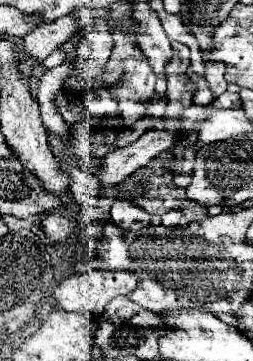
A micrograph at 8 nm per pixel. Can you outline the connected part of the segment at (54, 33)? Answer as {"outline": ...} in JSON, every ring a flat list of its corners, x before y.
{"outline":[[64,16,46,24,40,24,32,32,24,36,24,56,34,60,44,60,52,50,58,48,60,42,68,40,72,32,76,32,78,24,72,16]]}

